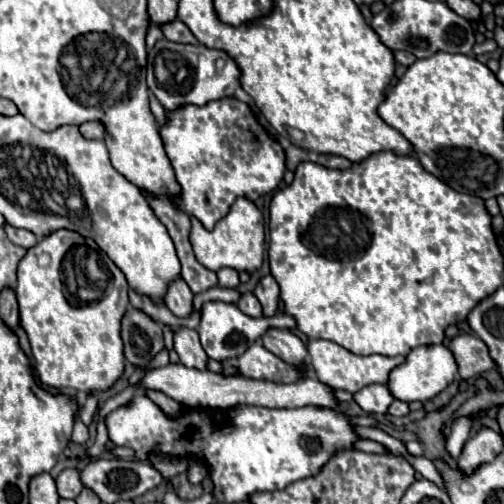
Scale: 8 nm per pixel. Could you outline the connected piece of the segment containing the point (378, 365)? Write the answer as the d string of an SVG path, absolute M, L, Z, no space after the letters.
M312 339L312 343L308 341L308 353L310 353L312 369L314 369L316 377L320 379L320 383L328 385L334 391L342 389L348 393L356 393L370 383L388 383L390 371L404 361L404 357L386 357L386 355L362 357L362 355L354 355L352 351L340 347L332 341L326 341L326 339Z

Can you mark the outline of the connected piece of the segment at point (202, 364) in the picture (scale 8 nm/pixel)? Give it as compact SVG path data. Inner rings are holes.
M180 327L174 333L174 351L180 357L180 363L184 367L194 367L204 371L208 367L208 355L200 345L198 333L188 327Z

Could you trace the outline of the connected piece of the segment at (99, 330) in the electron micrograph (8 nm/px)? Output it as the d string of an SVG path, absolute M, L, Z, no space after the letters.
M60 229L46 235L36 247L30 247L18 265L16 297L20 305L20 323L28 333L34 367L46 387L68 391L104 391L124 371L124 345L120 339L120 321L128 307L128 281L114 261L94 243Z

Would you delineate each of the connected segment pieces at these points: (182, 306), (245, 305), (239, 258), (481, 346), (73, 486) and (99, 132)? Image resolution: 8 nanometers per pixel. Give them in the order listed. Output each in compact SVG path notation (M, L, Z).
M176 279L174 283L170 283L168 293L164 297L166 307L176 315L176 317L190 317L194 311L192 305L194 293L190 291L190 287L184 283L184 279Z
M244 293L240 303L238 303L240 311L244 311L246 315L252 315L252 317L262 317L262 305L260 301L254 297L254 293Z
M238 197L234 201L234 205L230 207L230 213L220 219L214 227L214 231L208 231L202 227L202 223L198 219L192 217L192 233L190 233L190 241L196 253L196 259L210 271L220 271L224 267L230 267L234 271L246 271L246 273L254 273L262 267L264 261L264 219L260 209L244 199Z
M468 333L456 335L450 341L448 349L456 359L458 373L462 379L470 379L472 375L478 375L482 371L496 369L496 363L488 353L486 343L478 335L468 335Z
M64 469L58 479L56 479L58 495L64 499L74 499L82 491L82 481L80 481L80 471L78 469Z
M96 121L82 123L78 129L86 139L104 139L104 127L100 123L96 123Z

